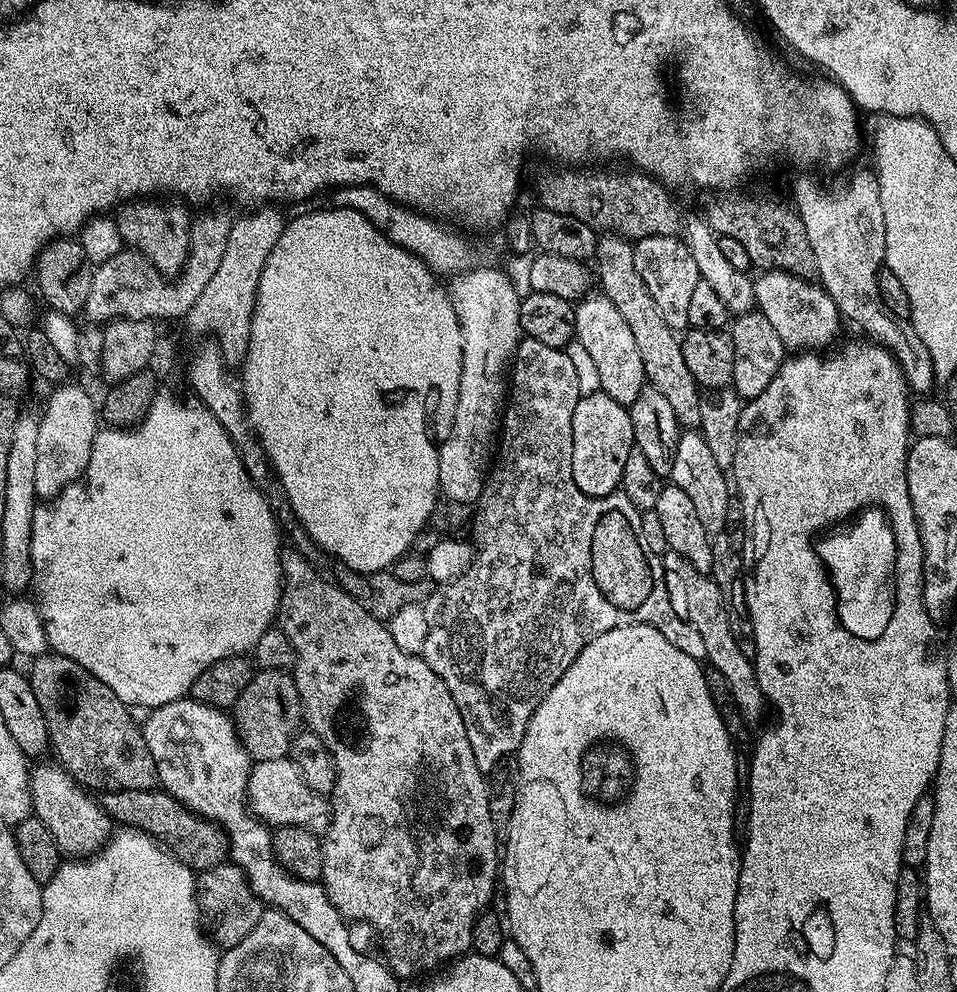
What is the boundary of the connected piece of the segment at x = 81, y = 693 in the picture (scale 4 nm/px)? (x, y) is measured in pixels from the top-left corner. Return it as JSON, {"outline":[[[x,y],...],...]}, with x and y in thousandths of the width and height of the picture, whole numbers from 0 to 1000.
{"outline":[[[53,655],[34,664],[31,670],[33,677],[28,678],[28,683],[36,696],[36,704],[40,704],[40,712],[44,712],[44,724],[48,724],[53,757],[59,757],[57,765],[63,773],[71,777],[80,790],[101,799],[164,793],[163,769],[153,752],[147,731],[134,719],[133,712],[121,699],[124,697],[118,691],[94,679],[94,675],[82,671],[82,667]]]}

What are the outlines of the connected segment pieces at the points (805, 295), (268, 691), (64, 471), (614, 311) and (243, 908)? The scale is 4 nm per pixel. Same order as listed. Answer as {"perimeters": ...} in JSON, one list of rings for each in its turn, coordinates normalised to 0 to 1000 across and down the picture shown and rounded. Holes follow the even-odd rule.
{"perimeters":[[[[798,272],[793,277],[788,282],[790,310],[804,323],[805,329],[813,333],[813,341],[817,341],[820,352],[864,352],[864,347],[877,337],[880,328],[880,320],[867,296],[856,285],[840,282],[824,274]]],[[[271,674],[261,692],[249,700],[249,708],[242,710],[240,721],[249,744],[264,767],[300,763],[318,725],[308,680],[301,675]]],[[[67,385],[62,389],[53,392],[54,396],[49,396],[48,402],[46,403],[46,416],[44,417],[44,430],[42,431],[42,464],[40,465],[40,473],[37,474],[37,487],[36,494],[38,495],[39,501],[42,502],[57,502],[63,499],[65,493],[74,488],[80,487],[88,479],[88,472],[92,469],[94,464],[94,454],[98,450],[98,442],[102,434],[102,407],[101,404],[96,404],[96,399],[88,391],[83,391],[82,388],[75,387],[76,385]]],[[[615,296],[601,307],[602,342],[609,352],[617,357],[622,372],[625,373],[626,394],[632,395],[642,405],[658,409],[667,397],[675,390],[675,380],[671,369],[671,357],[654,321],[646,317],[646,308],[637,304],[630,296]],[[623,297],[623,298],[622,298]]],[[[235,869],[214,879],[204,880],[205,909],[209,913],[209,922],[215,928],[215,940],[224,949],[227,957],[237,958],[249,954],[274,925],[278,913],[261,897],[257,881],[248,871]]]]}

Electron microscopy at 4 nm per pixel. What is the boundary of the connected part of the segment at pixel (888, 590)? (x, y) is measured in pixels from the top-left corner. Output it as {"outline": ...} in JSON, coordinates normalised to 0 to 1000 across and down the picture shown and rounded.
{"outline":[[[916,512],[904,513],[893,521],[888,527],[885,527],[882,532],[886,536],[884,540],[876,540],[873,536],[866,537],[861,545],[856,545],[853,554],[857,557],[858,567],[861,568],[861,575],[865,579],[866,585],[869,587],[869,594],[874,596],[874,619],[878,626],[878,630],[887,637],[889,641],[896,641],[902,645],[908,646],[918,641],[924,640],[926,631],[932,626],[932,610],[934,608],[934,586],[936,584],[936,543],[932,537],[932,531],[929,528],[929,523],[924,516]]]}

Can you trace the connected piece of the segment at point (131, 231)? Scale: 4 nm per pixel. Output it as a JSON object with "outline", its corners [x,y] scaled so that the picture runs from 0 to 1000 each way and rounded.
{"outline":[[[143,200],[120,211],[119,221],[123,236],[135,251],[148,255],[171,278],[184,280],[192,273],[196,249],[201,246],[199,218],[180,206],[170,206],[167,200]]]}

